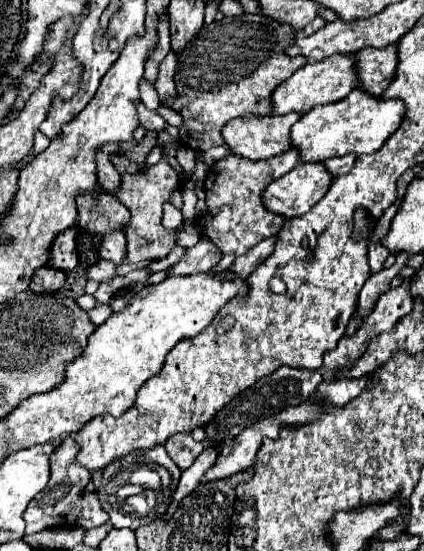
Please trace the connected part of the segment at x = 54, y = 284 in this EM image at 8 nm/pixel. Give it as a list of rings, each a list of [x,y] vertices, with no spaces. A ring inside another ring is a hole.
[[[40,268],[34,272],[30,288],[34,292],[56,292],[64,286],[66,272],[60,272],[56,268]]]

